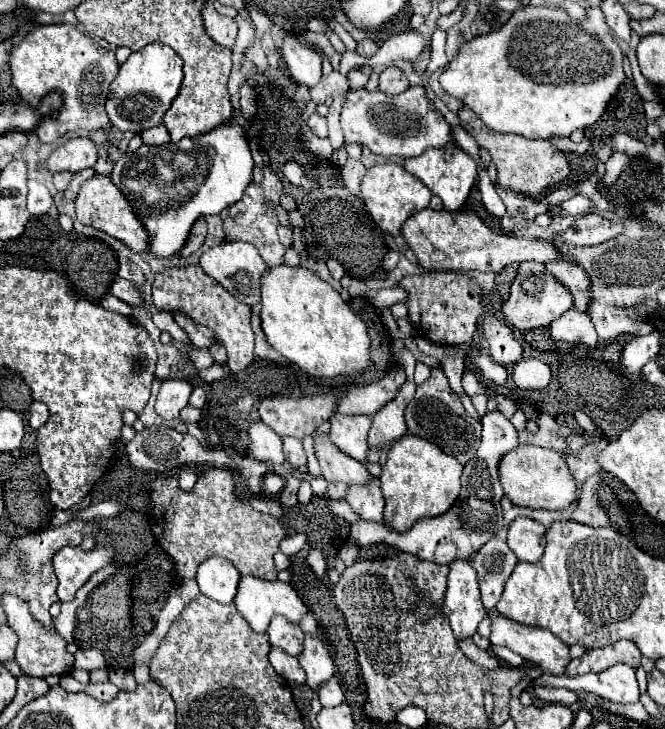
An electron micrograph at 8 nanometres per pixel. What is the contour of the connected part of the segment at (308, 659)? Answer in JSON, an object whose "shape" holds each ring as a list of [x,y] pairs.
{"shape":[[[306,634],[304,650],[298,656],[298,660],[308,676],[306,684],[312,690],[316,690],[328,678],[332,678],[334,668],[336,668],[334,660],[330,658],[330,646],[320,636],[312,636],[312,634]]]}

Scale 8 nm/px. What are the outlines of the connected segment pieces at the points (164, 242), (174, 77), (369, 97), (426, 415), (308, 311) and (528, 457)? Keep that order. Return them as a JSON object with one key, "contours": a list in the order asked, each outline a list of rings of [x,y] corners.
{"contours":[[[[232,120],[208,134],[198,138],[184,138],[178,144],[164,144],[164,146],[140,146],[136,152],[126,152],[112,170],[112,182],[130,202],[132,210],[138,214],[146,234],[148,234],[148,252],[156,258],[172,258],[178,256],[182,246],[188,242],[190,230],[200,216],[220,214],[224,208],[236,204],[246,186],[252,182],[252,156],[248,148],[248,140],[238,124]]],[[[154,42],[138,52],[132,52],[128,60],[120,66],[116,80],[112,82],[112,92],[106,102],[106,114],[114,128],[120,132],[144,132],[162,122],[162,116],[170,108],[182,84],[182,62],[180,56],[166,44]]],[[[424,86],[408,88],[398,96],[386,96],[380,94],[378,90],[374,92],[348,90],[340,120],[346,142],[368,146],[374,154],[386,158],[390,156],[412,158],[420,156],[424,150],[432,146],[444,146],[452,142],[450,126],[444,120],[444,116],[434,108],[434,104],[428,100]]],[[[440,368],[432,370],[432,376],[416,388],[412,402],[406,406],[406,424],[408,432],[420,436],[432,444],[436,444],[446,454],[458,458],[458,462],[466,464],[474,458],[480,444],[480,422],[474,420],[462,406],[460,398],[452,392],[444,372]]],[[[272,266],[262,278],[262,330],[268,344],[314,378],[334,378],[368,368],[370,338],[364,322],[316,272],[302,266]]],[[[518,446],[502,458],[498,470],[500,470],[500,482],[504,486],[504,492],[516,506],[560,512],[566,510],[576,500],[578,488],[570,474],[570,468],[564,456],[554,450],[538,448],[538,446]]]]}

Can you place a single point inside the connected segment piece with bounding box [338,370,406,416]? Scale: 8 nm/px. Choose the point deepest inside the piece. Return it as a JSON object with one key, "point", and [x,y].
{"point":[366,400]}

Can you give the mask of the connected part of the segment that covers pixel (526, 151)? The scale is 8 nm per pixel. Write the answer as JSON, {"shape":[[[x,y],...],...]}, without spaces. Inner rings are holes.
{"shape":[[[466,106],[458,112],[458,118],[460,118],[460,126],[464,126],[478,140],[478,146],[490,152],[492,164],[498,170],[496,184],[502,190],[512,190],[518,196],[540,198],[550,186],[556,184],[556,180],[564,180],[570,174],[570,168],[568,168],[564,154],[560,150],[556,150],[548,140],[528,140],[528,138],[516,136],[516,134],[492,132]]]}

